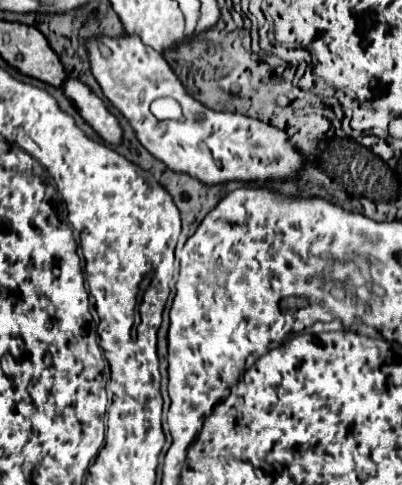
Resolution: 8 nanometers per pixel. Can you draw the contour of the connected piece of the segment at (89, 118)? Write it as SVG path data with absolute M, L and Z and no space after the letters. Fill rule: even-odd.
M67 80L63 84L63 92L67 100L77 108L77 112L83 116L83 120L109 144L119 146L123 142L123 130L119 126L119 120L105 108L101 98L97 98L89 86L85 86L79 80Z

